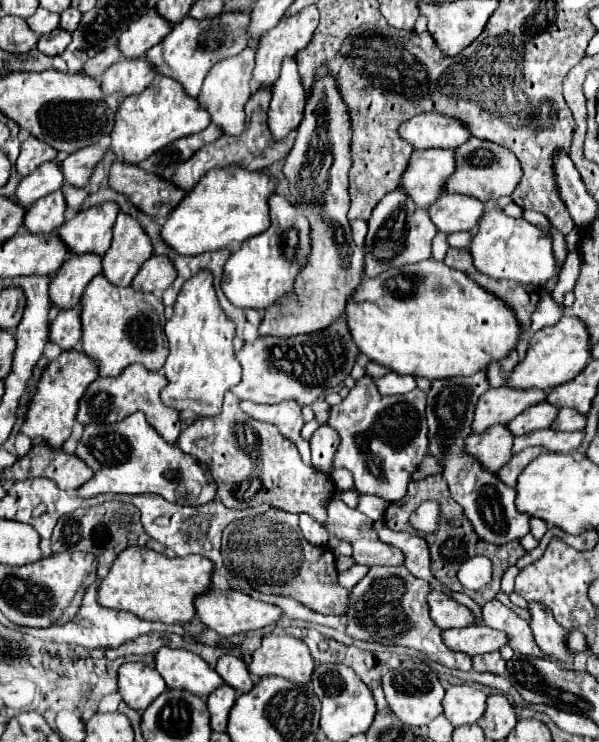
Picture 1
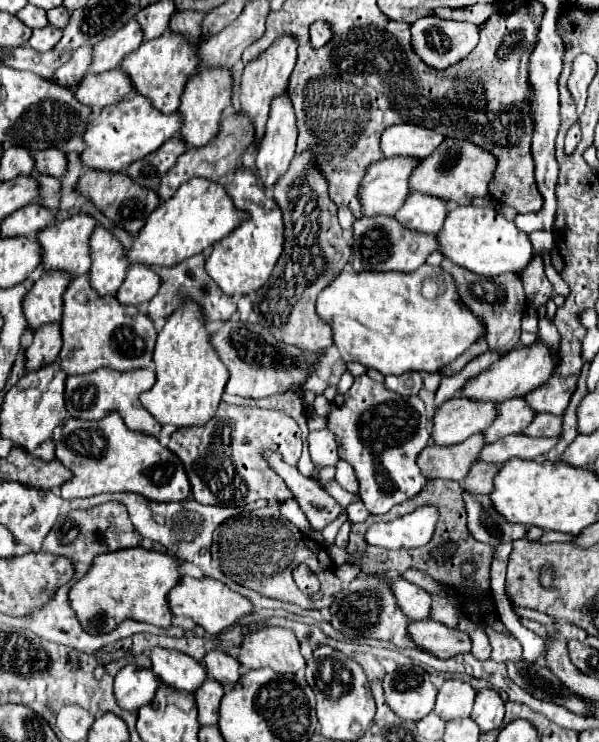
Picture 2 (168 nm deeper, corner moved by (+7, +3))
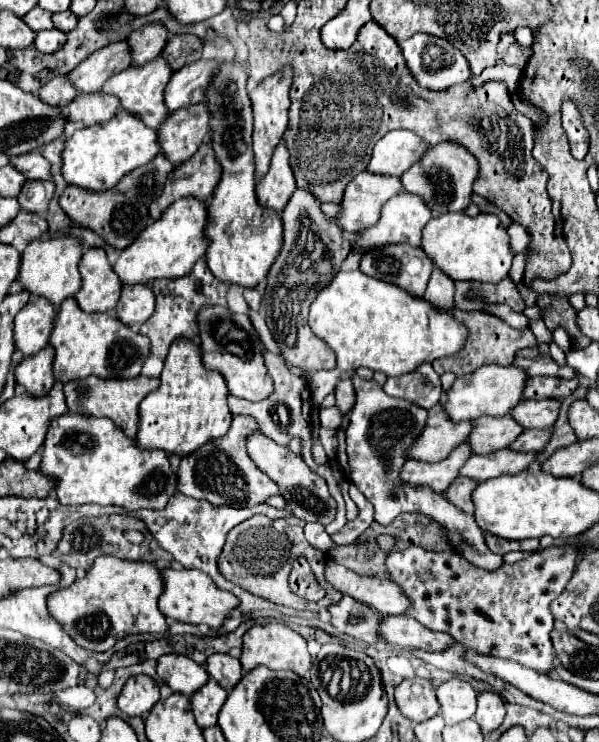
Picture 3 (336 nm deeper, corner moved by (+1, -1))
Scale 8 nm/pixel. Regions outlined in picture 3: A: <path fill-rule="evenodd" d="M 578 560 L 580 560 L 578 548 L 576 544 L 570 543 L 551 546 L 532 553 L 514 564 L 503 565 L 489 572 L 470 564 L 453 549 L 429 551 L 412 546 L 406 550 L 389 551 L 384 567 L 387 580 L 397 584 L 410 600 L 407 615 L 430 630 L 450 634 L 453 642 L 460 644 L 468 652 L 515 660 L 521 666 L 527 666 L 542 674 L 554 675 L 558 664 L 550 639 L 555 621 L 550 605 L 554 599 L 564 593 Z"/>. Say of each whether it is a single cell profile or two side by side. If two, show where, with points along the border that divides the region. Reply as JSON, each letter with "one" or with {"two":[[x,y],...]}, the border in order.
{"A":"one"}

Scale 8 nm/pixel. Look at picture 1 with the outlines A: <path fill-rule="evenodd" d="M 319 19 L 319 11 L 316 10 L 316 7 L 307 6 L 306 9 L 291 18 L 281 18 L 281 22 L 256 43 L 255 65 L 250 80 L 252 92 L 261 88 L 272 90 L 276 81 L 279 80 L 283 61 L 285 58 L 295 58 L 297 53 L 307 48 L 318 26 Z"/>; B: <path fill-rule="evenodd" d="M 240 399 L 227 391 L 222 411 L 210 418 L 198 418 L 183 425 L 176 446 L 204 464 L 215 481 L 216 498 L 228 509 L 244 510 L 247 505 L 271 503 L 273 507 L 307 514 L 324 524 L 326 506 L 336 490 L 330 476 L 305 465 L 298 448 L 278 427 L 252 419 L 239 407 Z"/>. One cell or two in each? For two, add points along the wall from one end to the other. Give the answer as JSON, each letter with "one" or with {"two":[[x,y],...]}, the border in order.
{"A":"one","B":"one"}

